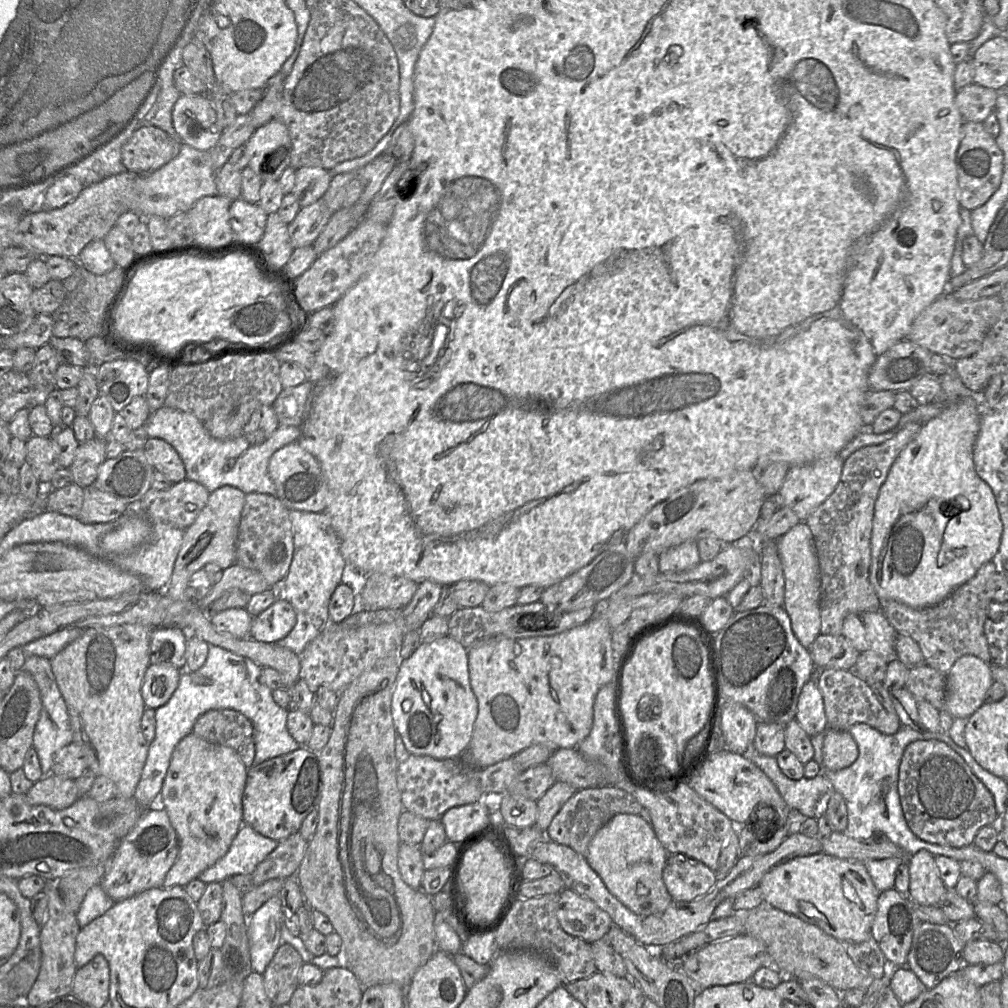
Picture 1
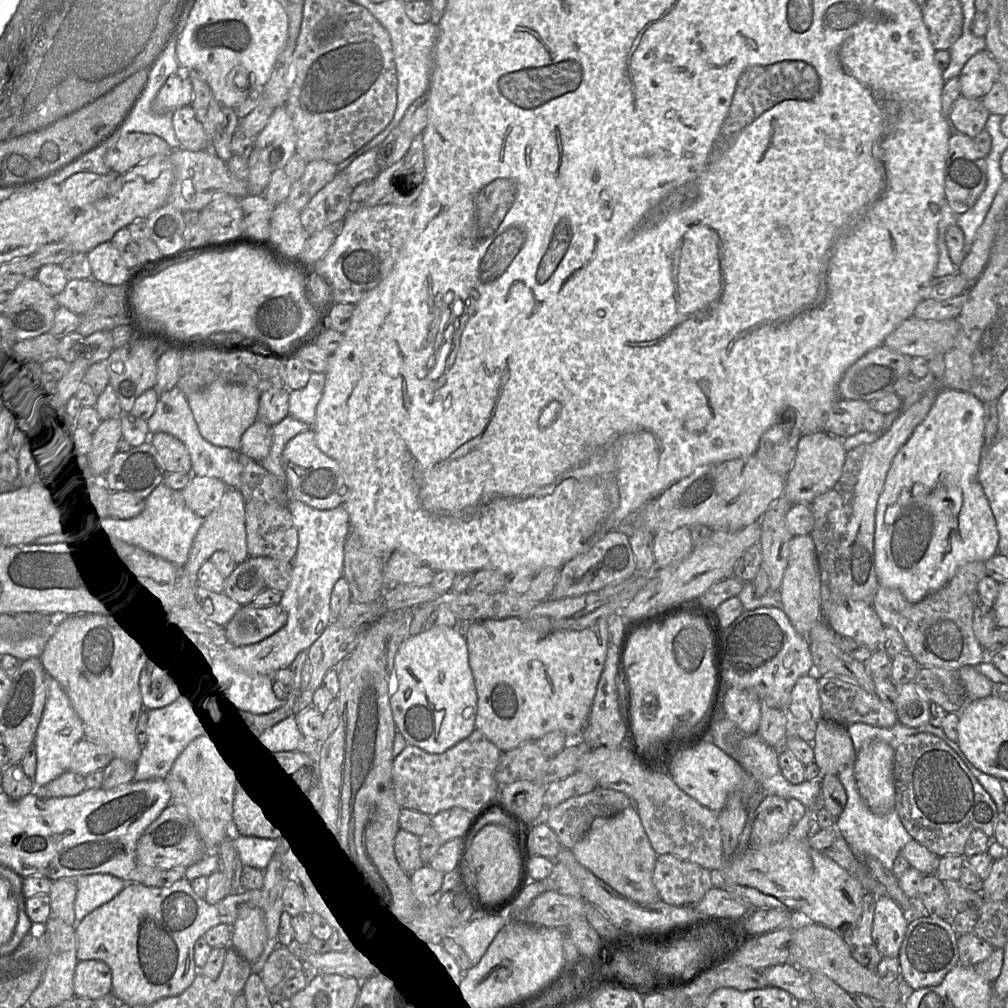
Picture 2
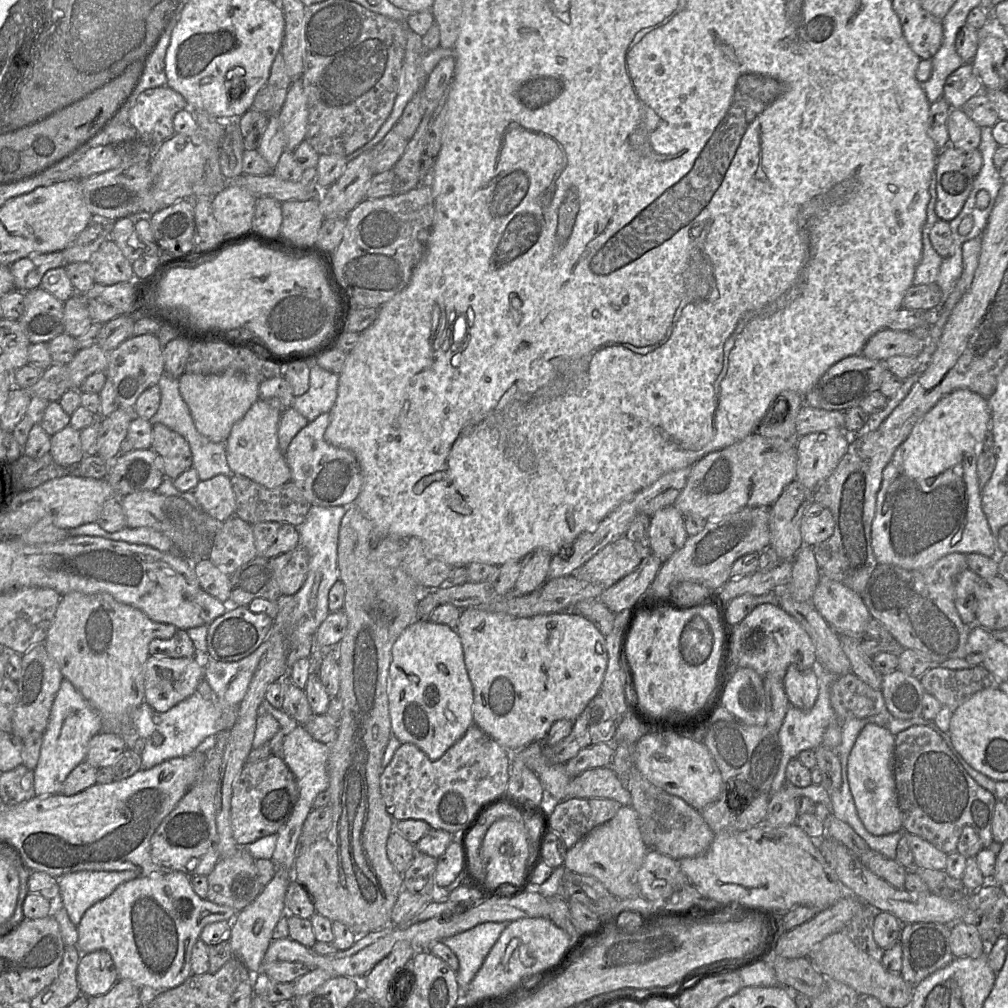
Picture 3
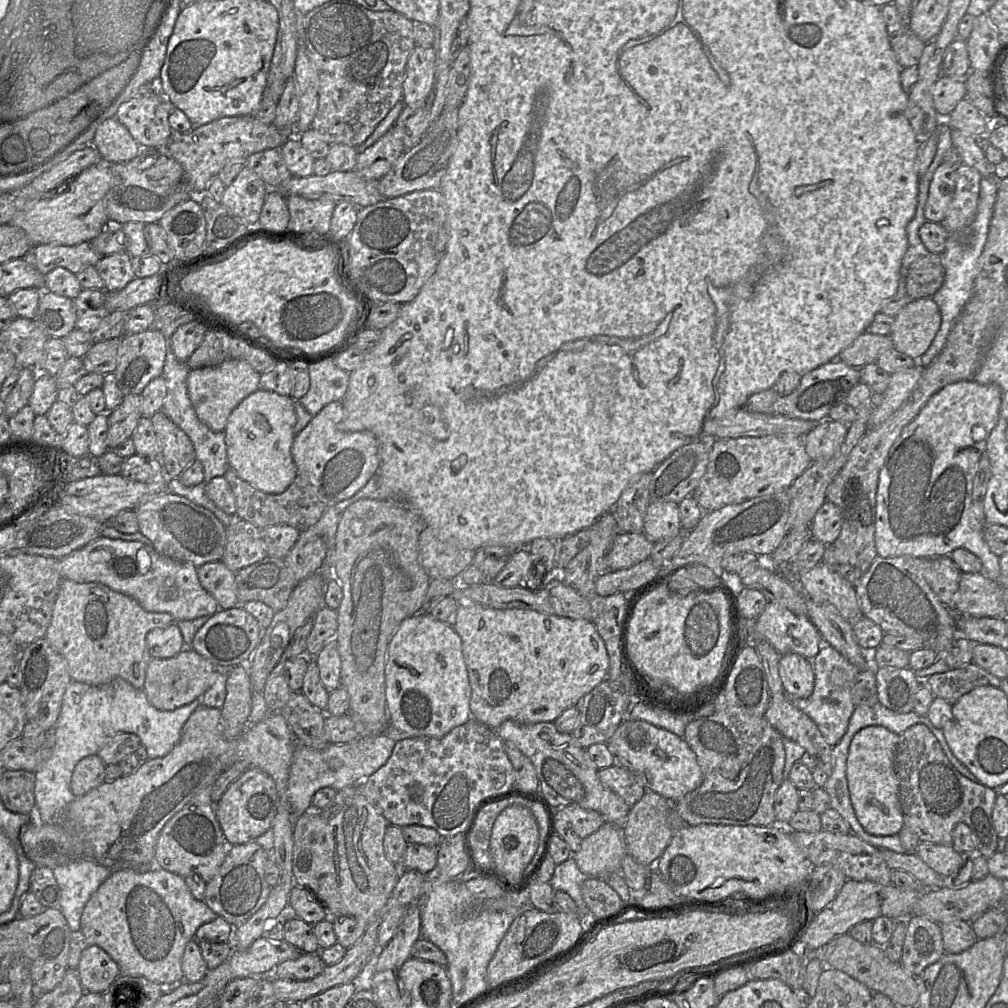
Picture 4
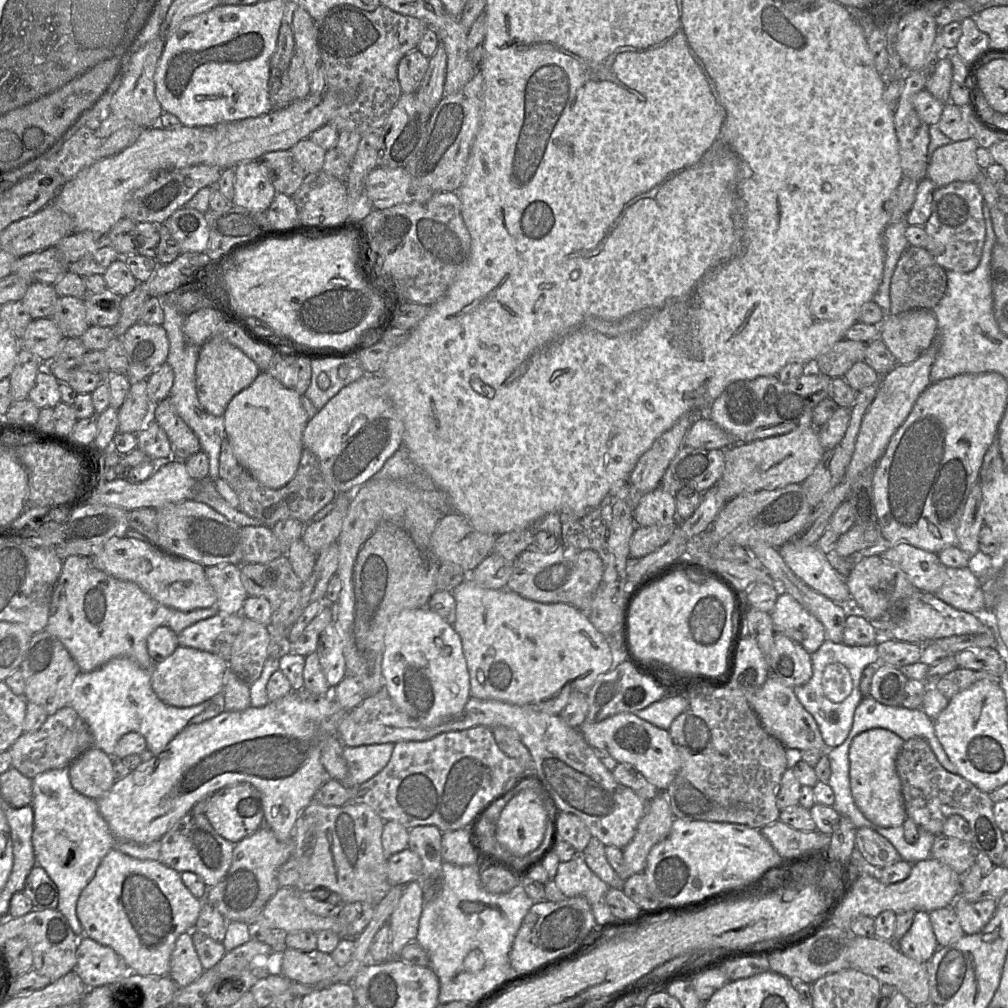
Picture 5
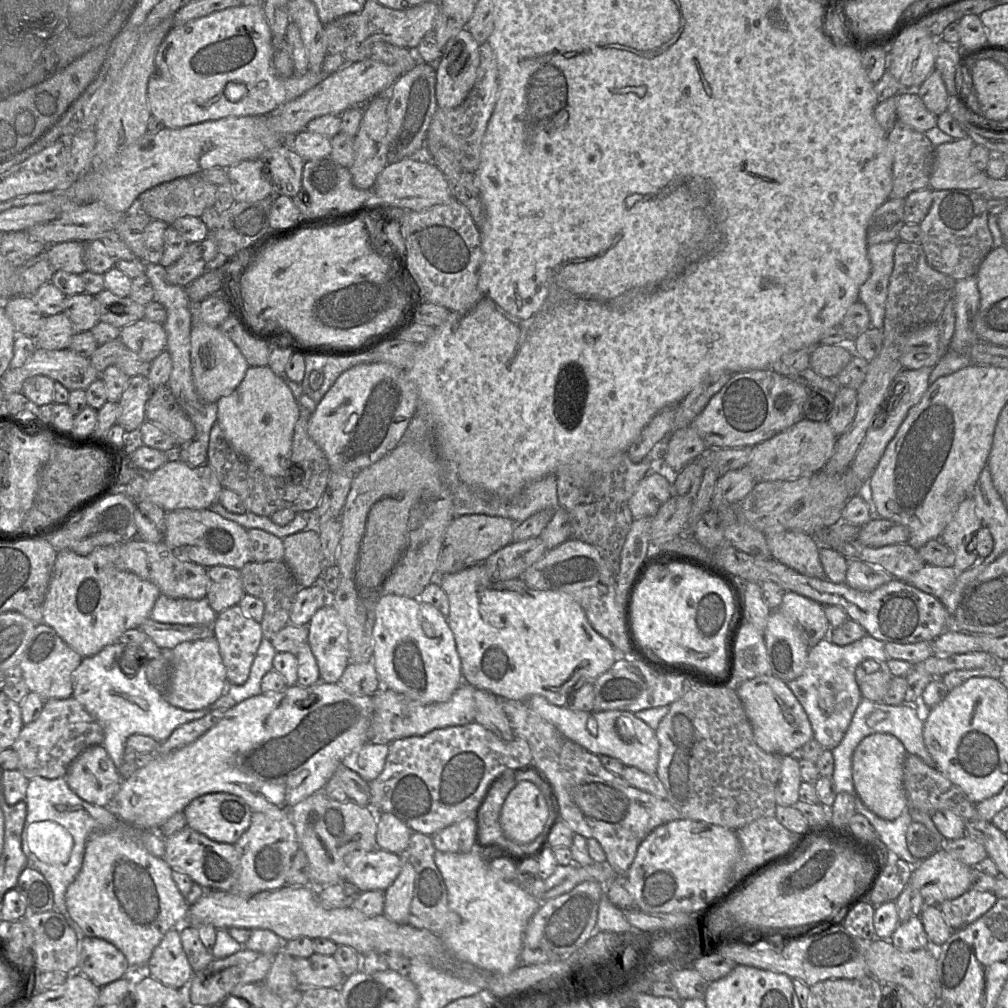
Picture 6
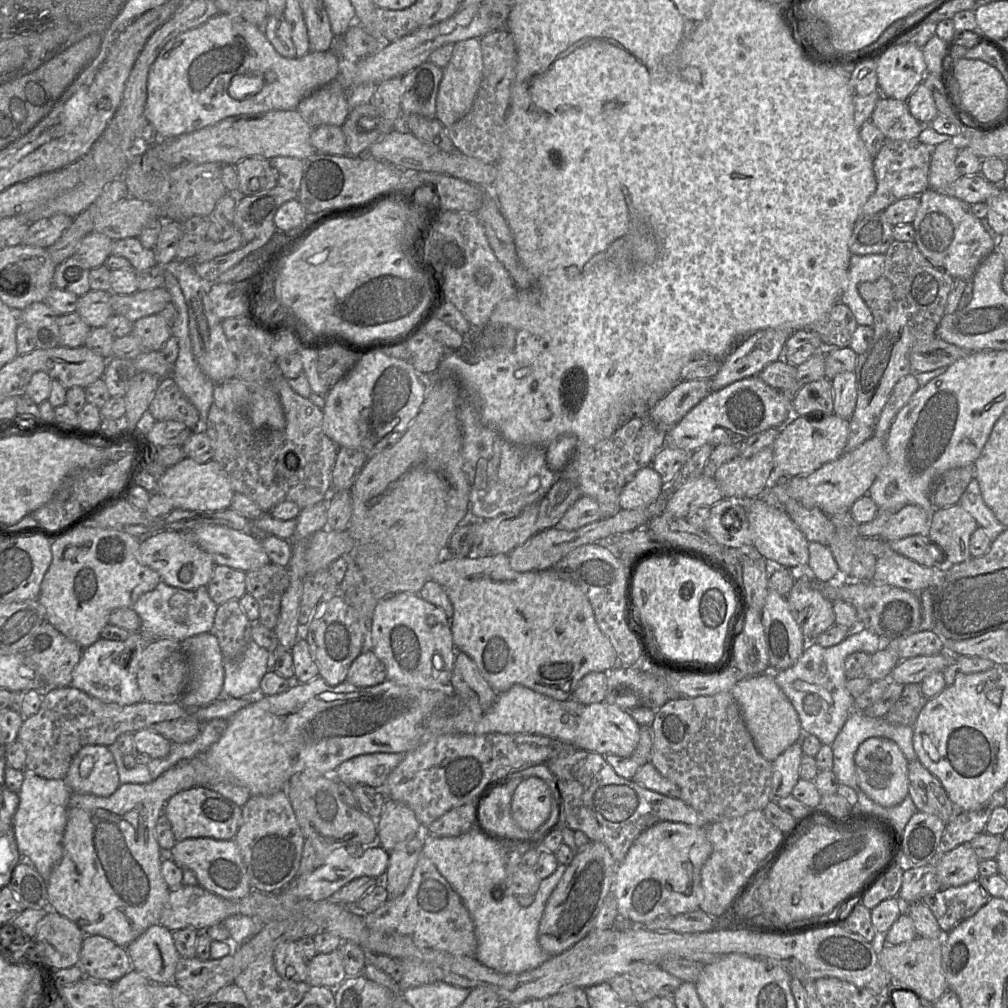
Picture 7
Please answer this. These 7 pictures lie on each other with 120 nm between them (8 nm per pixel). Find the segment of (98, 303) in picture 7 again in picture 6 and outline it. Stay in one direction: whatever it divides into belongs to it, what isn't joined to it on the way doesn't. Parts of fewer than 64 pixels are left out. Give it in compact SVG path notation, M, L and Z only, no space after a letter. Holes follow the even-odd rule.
M87 293L66 296L63 313L71 321L75 333L90 331L99 322L96 298Z

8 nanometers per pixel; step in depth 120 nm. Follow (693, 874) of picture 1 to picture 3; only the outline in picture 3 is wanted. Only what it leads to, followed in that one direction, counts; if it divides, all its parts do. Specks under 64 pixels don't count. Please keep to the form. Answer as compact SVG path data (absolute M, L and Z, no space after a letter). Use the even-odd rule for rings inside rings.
M648 849L638 871L637 881L639 894L649 901L664 901L690 883L682 872L679 861L656 849Z

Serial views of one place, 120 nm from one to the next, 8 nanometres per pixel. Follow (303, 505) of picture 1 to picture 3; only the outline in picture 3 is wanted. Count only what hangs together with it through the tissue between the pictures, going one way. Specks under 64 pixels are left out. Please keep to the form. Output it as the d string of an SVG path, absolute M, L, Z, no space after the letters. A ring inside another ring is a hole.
M329 412L322 413L309 422L292 439L285 454L291 470L291 479L312 505L345 505L358 497L363 485L363 476L356 456L351 451L333 446L325 440L329 422Z

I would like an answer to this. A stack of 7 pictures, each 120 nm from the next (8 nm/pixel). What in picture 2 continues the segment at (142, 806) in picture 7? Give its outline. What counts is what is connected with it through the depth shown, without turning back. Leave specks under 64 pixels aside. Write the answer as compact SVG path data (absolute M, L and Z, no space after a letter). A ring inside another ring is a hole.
M182 878L168 887L154 888L139 883L127 883L111 901L93 910L76 924L77 959L101 960L112 971L112 994L118 1003L150 1005L185 991L194 981L198 969L194 960L194 946L212 927L219 924L232 926L242 912L258 906L261 890L244 890L230 894L215 904L207 903L192 889L191 882Z

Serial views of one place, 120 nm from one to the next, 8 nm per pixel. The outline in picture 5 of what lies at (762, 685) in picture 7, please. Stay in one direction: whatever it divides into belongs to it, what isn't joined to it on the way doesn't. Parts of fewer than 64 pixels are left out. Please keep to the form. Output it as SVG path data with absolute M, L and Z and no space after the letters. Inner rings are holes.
M769 676L755 694L747 696L747 700L765 731L778 739L785 748L801 751L817 749L824 751L824 754L827 754L827 749L832 749L826 746L815 719L799 702L793 689L785 686L778 678Z

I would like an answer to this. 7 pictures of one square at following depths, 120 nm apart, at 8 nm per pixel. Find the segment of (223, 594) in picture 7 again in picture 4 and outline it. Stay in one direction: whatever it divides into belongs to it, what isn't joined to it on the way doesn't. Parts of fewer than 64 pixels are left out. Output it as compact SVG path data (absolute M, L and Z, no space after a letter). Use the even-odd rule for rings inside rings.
M221 561L206 563L197 568L201 586L214 597L222 610L239 605L235 572Z

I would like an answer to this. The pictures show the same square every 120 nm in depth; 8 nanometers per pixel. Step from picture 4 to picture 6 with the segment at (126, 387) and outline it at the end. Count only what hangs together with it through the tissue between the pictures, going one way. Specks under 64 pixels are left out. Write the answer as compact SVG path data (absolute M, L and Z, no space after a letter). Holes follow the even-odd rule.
M141 319L121 329L119 339L142 360L152 362L166 349L167 334L163 324Z

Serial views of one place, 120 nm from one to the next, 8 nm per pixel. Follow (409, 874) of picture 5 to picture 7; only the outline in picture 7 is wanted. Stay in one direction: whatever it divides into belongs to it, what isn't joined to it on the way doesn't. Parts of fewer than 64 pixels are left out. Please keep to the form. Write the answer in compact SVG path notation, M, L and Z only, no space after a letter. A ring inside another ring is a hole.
M364 845L346 846L332 851L324 863L306 875L296 876L292 882L281 891L287 891L299 899L321 901L329 899L340 888L362 876L381 880L388 867L389 853L381 847Z

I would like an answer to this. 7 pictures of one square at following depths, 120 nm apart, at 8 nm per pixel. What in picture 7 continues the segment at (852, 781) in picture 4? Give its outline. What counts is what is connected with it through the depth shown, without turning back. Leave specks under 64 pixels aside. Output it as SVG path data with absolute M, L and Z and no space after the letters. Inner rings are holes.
M884 737L868 738L859 745L854 762L859 787L875 803L892 807L909 795L909 761L896 742Z

